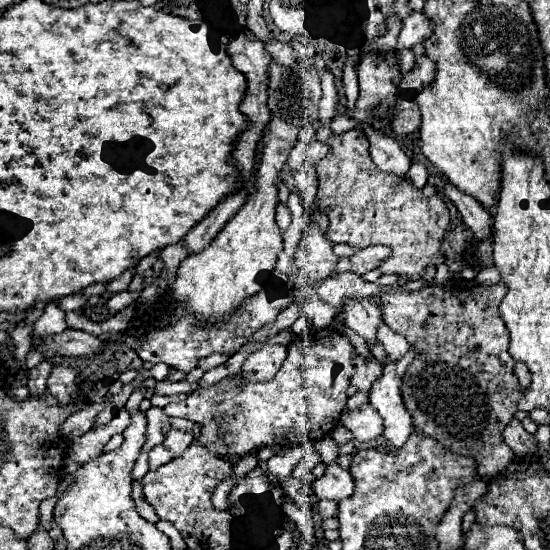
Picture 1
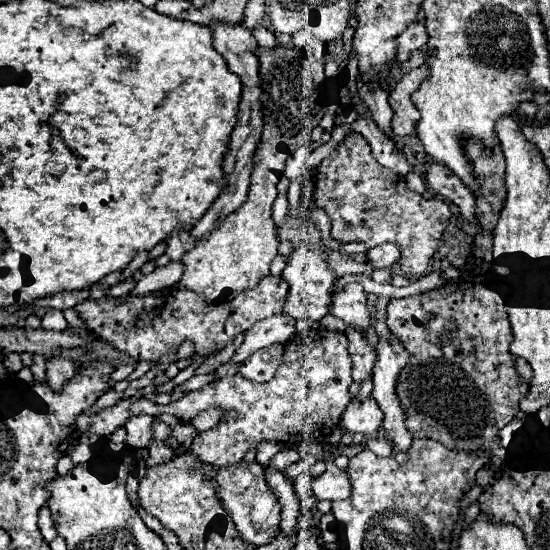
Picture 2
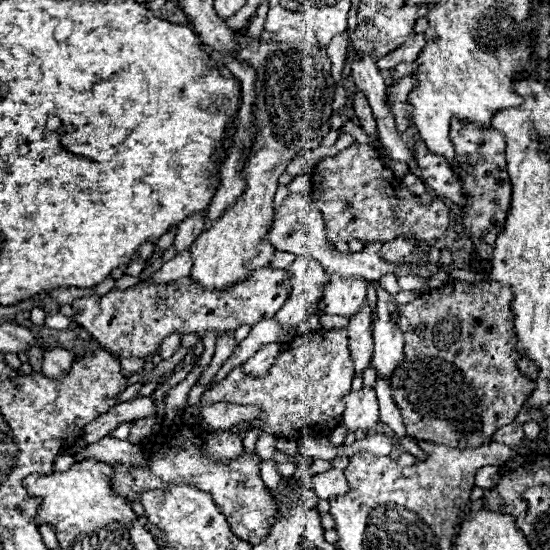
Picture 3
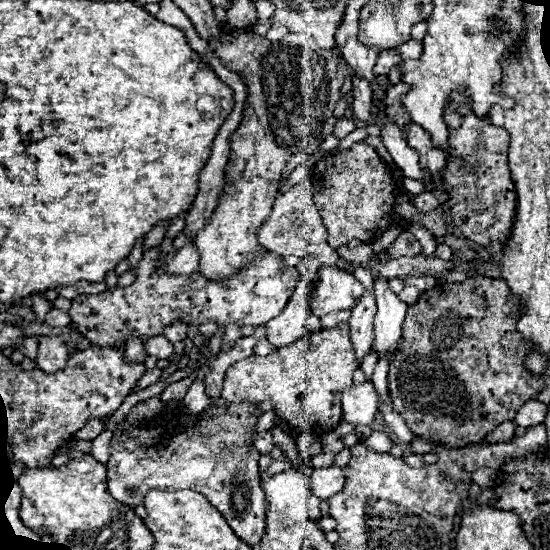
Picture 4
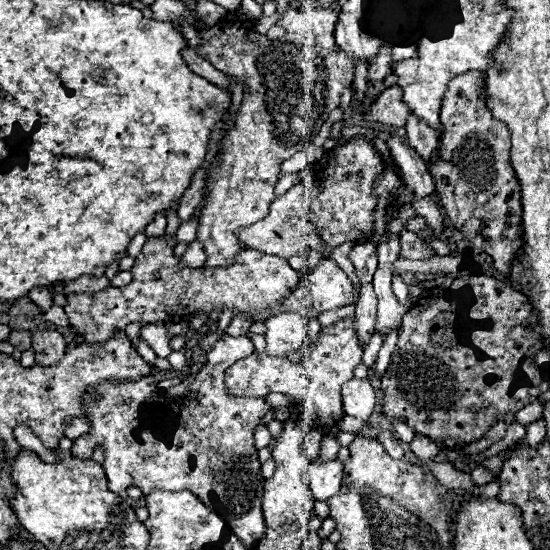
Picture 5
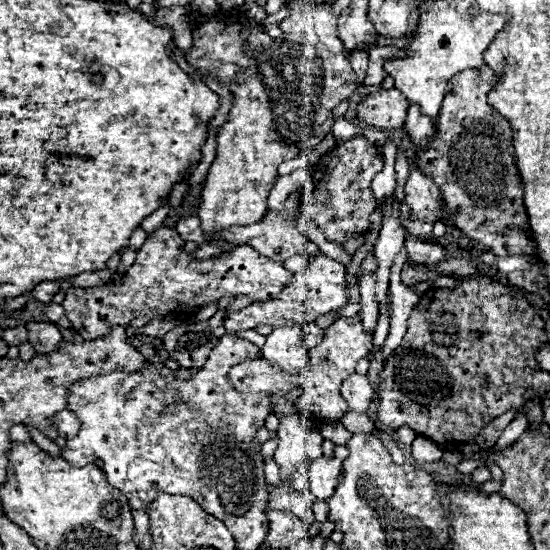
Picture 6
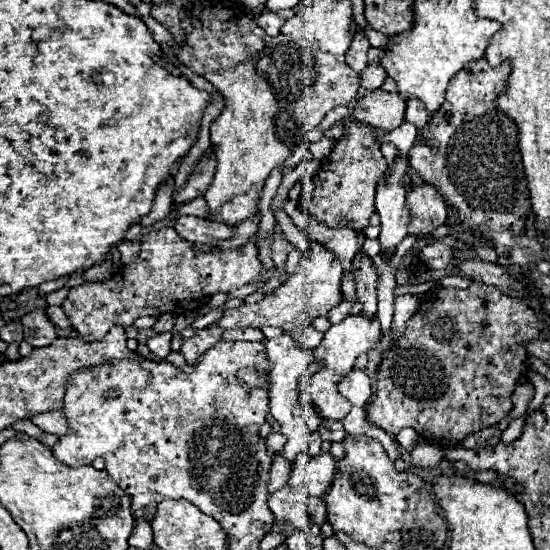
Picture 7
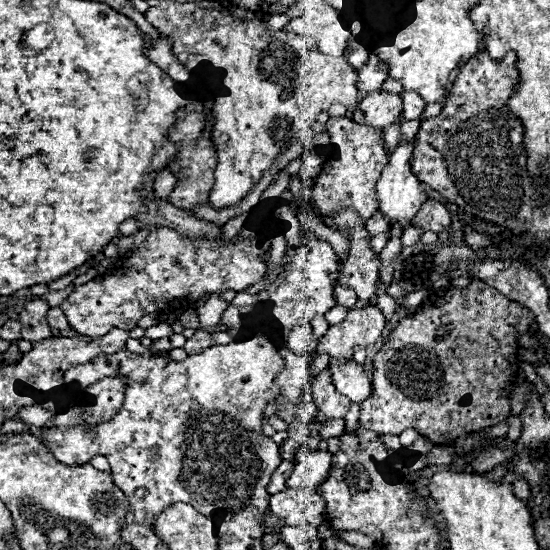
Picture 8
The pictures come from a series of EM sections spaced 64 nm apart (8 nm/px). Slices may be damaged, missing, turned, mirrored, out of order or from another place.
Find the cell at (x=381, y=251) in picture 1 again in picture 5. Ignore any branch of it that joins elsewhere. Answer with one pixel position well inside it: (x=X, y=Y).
(x=412, y=247)

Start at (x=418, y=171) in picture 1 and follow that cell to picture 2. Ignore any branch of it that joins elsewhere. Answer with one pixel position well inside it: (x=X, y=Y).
(x=415, y=181)

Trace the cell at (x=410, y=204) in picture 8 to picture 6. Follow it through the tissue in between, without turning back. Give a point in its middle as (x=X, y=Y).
(x=392, y=238)

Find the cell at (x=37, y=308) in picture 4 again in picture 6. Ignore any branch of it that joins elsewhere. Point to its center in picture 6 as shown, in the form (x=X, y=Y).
(x=43, y=293)

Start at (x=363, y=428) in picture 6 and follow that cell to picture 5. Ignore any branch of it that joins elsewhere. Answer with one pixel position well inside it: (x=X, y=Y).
(x=348, y=424)

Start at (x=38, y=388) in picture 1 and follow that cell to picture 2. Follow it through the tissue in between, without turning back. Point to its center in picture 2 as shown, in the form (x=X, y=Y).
(x=40, y=364)

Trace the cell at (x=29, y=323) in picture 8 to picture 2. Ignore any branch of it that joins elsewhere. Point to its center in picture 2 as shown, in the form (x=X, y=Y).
(x=59, y=371)

